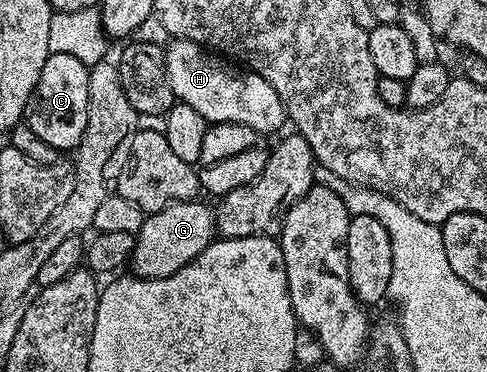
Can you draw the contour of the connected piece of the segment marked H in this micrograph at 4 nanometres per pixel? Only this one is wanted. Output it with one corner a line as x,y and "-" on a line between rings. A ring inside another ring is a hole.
174,39
166,47
166,64
175,100
192,105
192,109
196,109
196,113
200,113
207,124
248,125
263,133
280,130
287,118
276,89
272,89
272,85
268,85
268,81
264,81
264,77
255,71
238,65
225,67
221,61
217,54
211,53
200,43
193,43
190,39

